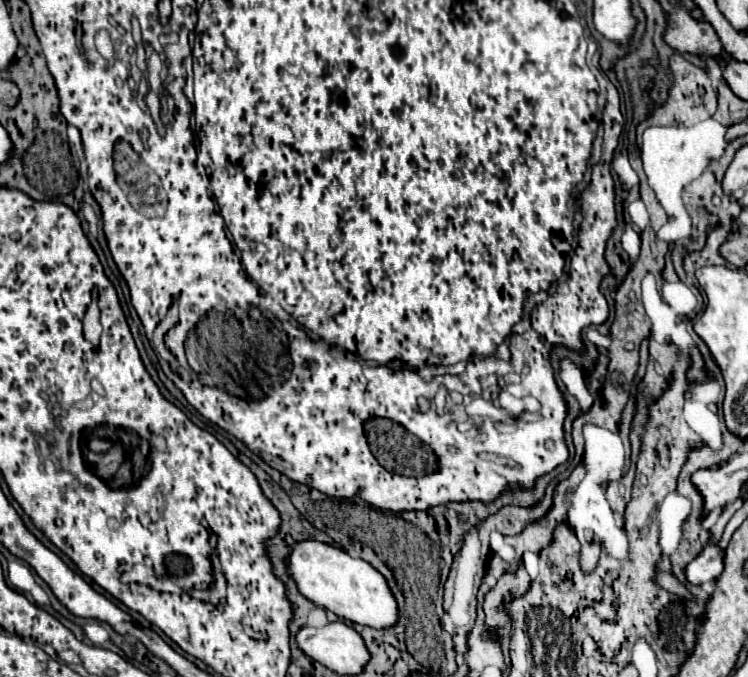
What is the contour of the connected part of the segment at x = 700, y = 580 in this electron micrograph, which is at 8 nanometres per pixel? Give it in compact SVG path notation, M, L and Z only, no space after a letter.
M710 544L696 560L688 564L686 576L692 584L704 584L710 578L718 578L720 570L724 570L724 548L720 548L718 544Z

